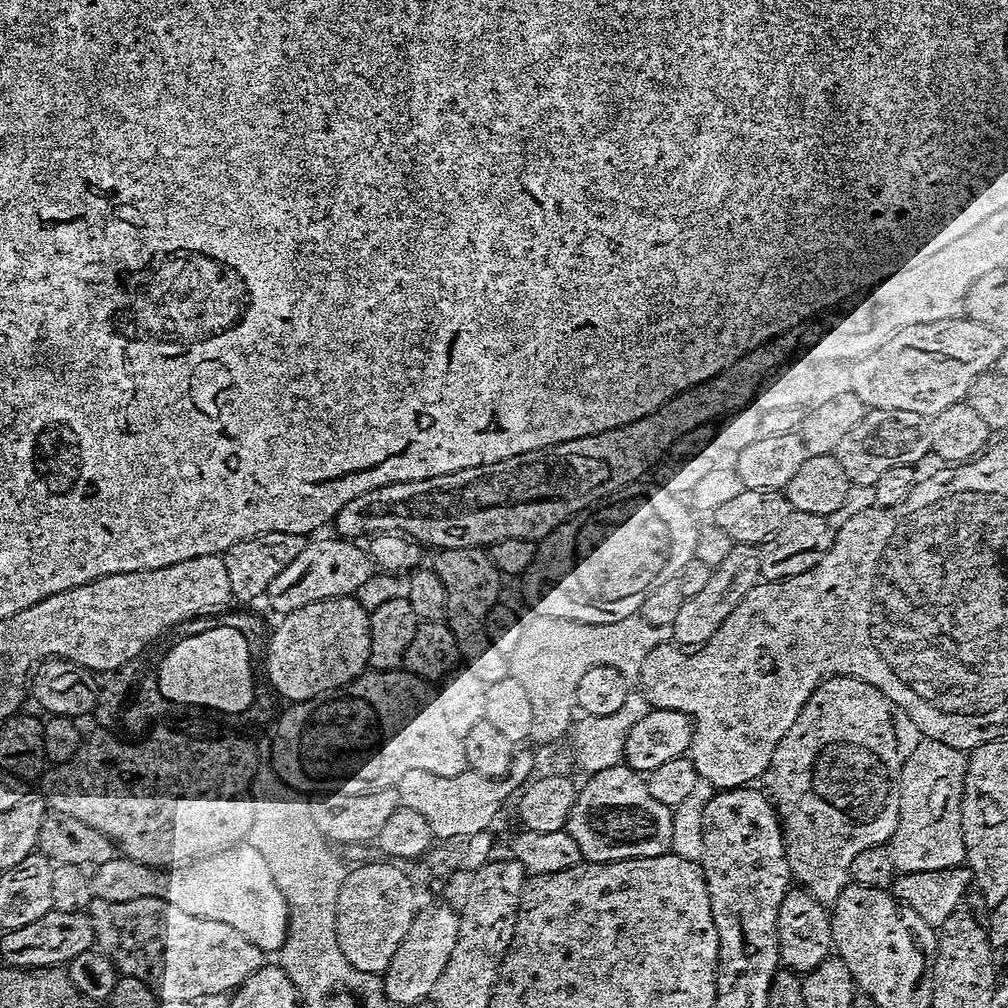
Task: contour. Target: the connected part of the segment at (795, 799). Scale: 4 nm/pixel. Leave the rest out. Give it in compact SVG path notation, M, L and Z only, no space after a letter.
M853 676L821 680L794 718L794 726L782 734L782 742L778 742L762 777L782 821L792 879L822 905L836 903L838 894L850 882L850 862L855 856L870 850L870 846L887 845L898 826L902 761L894 742L893 707L882 690Z

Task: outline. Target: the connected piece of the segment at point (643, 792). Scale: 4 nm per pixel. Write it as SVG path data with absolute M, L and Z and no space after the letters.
M621 762L606 770L591 773L585 780L588 781L579 785L574 810L570 810L566 829L574 842L578 842L580 855L585 861L593 864L613 864L616 860L663 856L671 849L672 809L650 795L647 779L641 773Z

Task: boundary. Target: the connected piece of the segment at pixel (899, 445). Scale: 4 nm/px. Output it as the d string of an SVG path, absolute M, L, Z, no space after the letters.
M877 405L861 411L856 420L838 434L830 451L840 463L842 474L853 484L876 484L883 471L915 461L915 456L927 453L929 438L930 426L925 413Z

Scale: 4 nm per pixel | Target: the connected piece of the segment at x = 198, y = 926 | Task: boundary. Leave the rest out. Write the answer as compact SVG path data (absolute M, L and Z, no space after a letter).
M97 895L90 911L97 920L99 943L104 949L127 975L150 982L165 1000L204 1000L214 995L227 980L254 974L266 963L265 952L229 923L193 915L161 897L115 901Z

